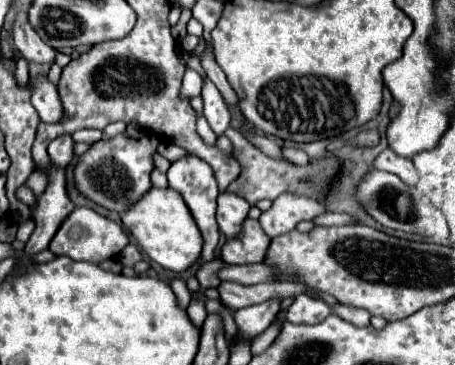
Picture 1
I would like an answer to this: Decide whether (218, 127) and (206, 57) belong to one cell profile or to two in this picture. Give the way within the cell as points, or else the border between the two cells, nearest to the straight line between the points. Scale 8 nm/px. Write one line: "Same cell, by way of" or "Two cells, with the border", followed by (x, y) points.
Two cells, with the border (204, 74), (218, 88), (227, 106), (229, 106)

